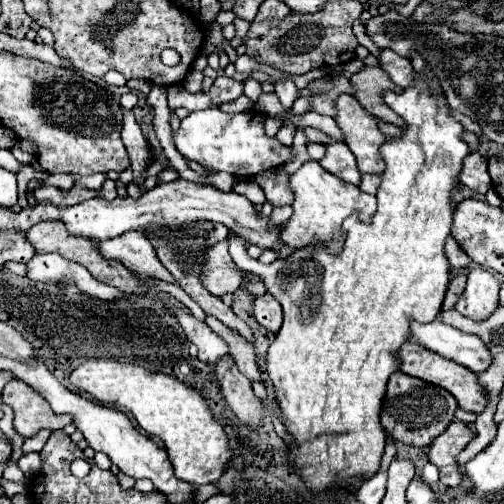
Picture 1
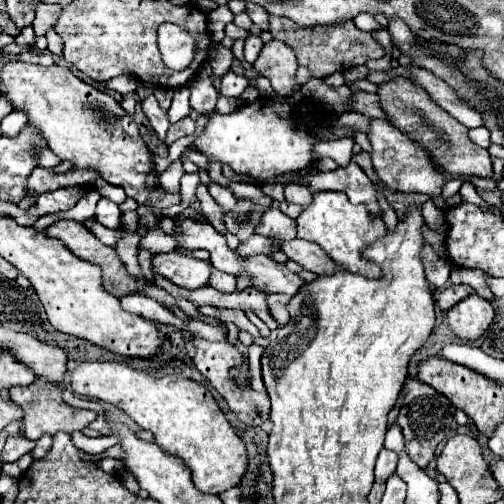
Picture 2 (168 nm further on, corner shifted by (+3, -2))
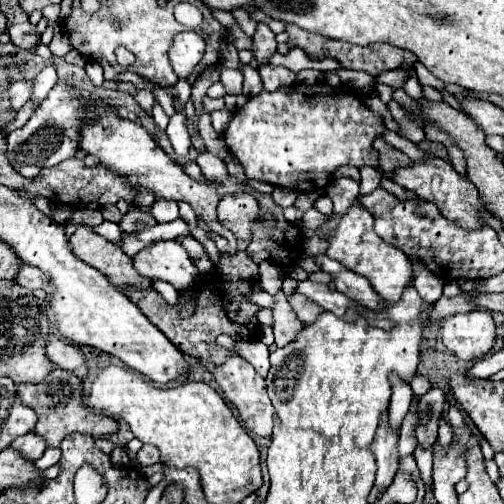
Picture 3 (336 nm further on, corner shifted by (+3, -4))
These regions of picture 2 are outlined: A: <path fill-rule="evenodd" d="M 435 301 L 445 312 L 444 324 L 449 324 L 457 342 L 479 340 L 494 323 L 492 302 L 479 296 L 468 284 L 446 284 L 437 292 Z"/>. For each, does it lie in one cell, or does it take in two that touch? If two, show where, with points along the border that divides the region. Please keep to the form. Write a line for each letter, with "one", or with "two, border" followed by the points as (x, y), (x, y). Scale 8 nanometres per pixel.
A: two, border (475, 293), (466, 295), (445, 312)

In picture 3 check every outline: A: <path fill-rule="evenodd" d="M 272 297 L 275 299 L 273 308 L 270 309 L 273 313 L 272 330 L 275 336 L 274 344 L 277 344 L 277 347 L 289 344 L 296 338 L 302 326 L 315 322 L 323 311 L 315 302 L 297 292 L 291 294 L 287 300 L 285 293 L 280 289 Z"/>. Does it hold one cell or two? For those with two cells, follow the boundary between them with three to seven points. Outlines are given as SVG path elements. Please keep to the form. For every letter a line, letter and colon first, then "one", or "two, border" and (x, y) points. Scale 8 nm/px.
A: two, border (288, 300), (290, 308), (304, 324)

